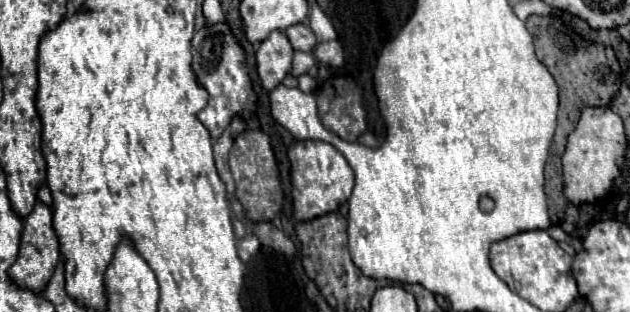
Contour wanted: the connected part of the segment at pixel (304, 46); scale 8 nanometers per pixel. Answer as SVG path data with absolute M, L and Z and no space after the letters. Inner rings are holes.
M302 23L290 25L284 33L286 33L288 41L292 43L292 47L294 47L296 51L312 51L312 47L316 45L314 33L310 31L310 27L306 27L306 25L302 25Z

